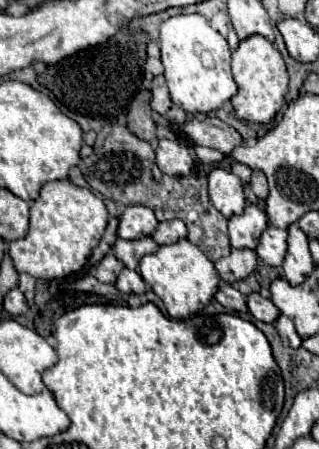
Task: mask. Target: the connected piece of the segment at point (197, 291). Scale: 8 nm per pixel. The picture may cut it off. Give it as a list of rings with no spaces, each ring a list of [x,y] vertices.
[[[180,239],[172,245],[160,245],[156,253],[144,255],[138,271],[151,290],[162,299],[168,315],[174,319],[186,319],[202,311],[214,297],[220,283],[212,261],[188,239]]]

